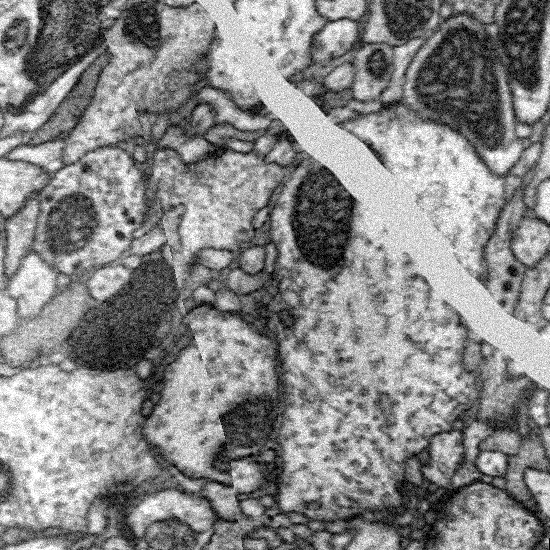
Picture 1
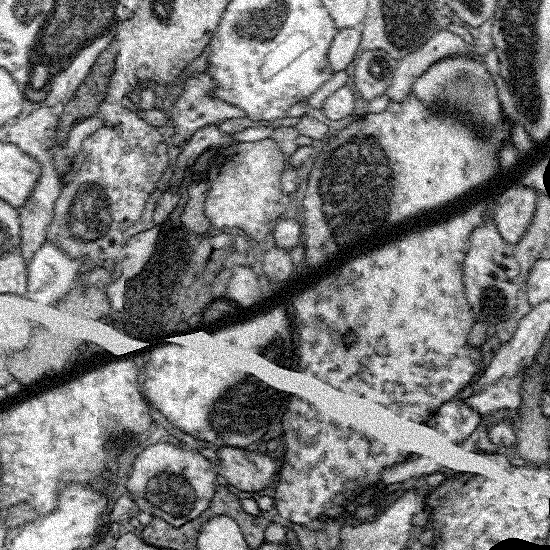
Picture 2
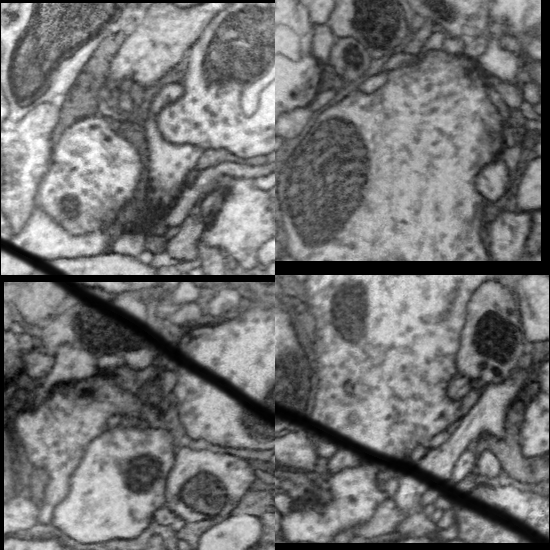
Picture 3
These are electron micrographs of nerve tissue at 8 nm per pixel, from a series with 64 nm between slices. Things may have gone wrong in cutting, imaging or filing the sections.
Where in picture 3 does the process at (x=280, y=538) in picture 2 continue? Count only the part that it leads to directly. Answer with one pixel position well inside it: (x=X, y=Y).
(x=285, y=504)

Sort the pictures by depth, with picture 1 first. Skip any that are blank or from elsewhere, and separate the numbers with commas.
1, 2, 3

